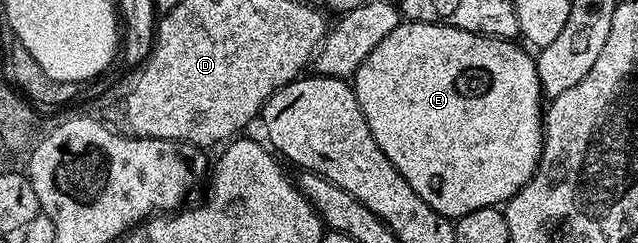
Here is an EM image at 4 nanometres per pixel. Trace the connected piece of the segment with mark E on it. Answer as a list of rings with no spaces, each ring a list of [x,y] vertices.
[[[404,21],[398,29],[394,29],[394,33],[390,33],[390,37],[386,37],[386,41],[378,44],[378,49],[374,49],[374,53],[370,53],[370,57],[366,57],[366,61],[362,61],[362,65],[356,70],[354,76],[356,100],[366,117],[366,125],[370,125],[370,133],[374,133],[374,141],[378,141],[382,153],[386,153],[386,157],[395,165],[398,173],[402,173],[410,189],[414,189],[414,193],[418,193],[418,197],[422,197],[422,201],[426,201],[430,209],[455,221],[474,209],[500,207],[512,199],[514,193],[518,193],[518,189],[522,189],[522,185],[526,185],[526,181],[530,181],[530,177],[536,172],[536,166],[544,148],[544,115],[542,103],[540,107],[542,92],[536,61],[531,54],[528,56],[527,53],[529,54],[516,41],[493,39],[490,35],[479,35],[446,27],[443,23]]]

